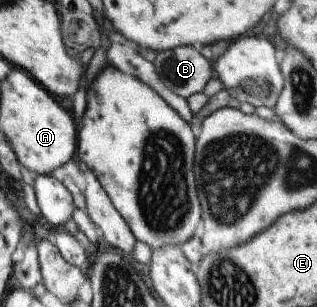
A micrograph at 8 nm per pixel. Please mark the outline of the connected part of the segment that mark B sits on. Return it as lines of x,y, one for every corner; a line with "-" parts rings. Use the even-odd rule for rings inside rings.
195,47
162,50
156,53
153,65
164,87
183,99
202,92
207,81
214,78
212,63

